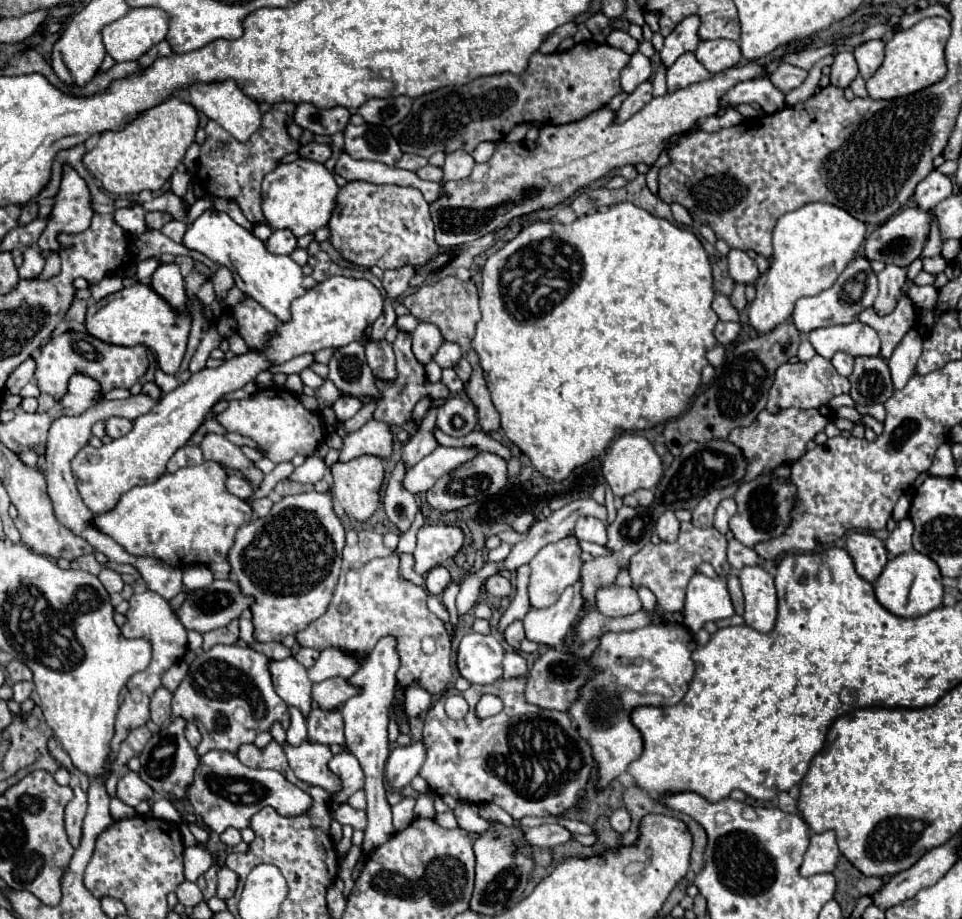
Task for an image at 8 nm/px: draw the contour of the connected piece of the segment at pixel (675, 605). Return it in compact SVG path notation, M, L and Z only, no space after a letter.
M681 523L681 533L679 533L677 541L673 541L673 543L661 541L657 545L647 543L641 551L637 551L629 561L629 573L631 573L635 589L639 585L647 587L649 591L655 593L659 609L663 613L673 613L673 611L683 609L685 587L687 587L689 579L695 575L695 567L699 567L707 559L717 559L717 573L721 573L721 577L736 574L727 561L727 539L725 539L725 535L721 535L715 527L695 529L691 523Z

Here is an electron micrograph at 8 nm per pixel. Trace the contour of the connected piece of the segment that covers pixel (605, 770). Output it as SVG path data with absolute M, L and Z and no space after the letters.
M679 623L647 625L625 633L605 633L591 661L603 669L595 681L583 687L583 697L571 705L569 715L577 721L581 737L593 747L599 767L599 785L609 785L643 751L641 733L631 725L629 713L639 705L677 705L693 679L691 653L697 649L693 635Z

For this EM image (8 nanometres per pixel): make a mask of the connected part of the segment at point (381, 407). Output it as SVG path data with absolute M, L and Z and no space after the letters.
M401 333L397 335L397 341L393 343L395 355L397 355L397 379L391 385L383 385L381 381L377 381L379 389L383 389L383 399L377 401L377 411L375 411L375 419L379 421L387 421L389 425L403 425L411 419L411 411L417 405L419 399L423 399L425 395L429 395L433 401L437 399L447 399L451 393L443 383L429 383L425 377L425 367L419 365L419 361L415 361L415 355L411 351L411 335Z

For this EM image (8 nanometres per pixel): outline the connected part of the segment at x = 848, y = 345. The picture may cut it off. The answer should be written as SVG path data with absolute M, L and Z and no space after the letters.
M853 321L851 325L833 325L823 329L813 329L809 333L809 341L817 355L825 359L833 359L837 351L849 353L853 357L877 357L879 353L879 337L861 321Z

